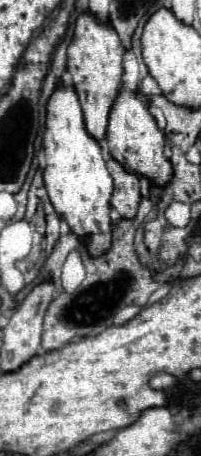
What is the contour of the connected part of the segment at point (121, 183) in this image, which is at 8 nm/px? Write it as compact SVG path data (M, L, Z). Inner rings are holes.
M115 158L107 160L107 168L113 178L113 196L111 204L121 214L121 218L133 218L137 214L139 206L139 176L135 172L127 172L123 164L119 164Z

